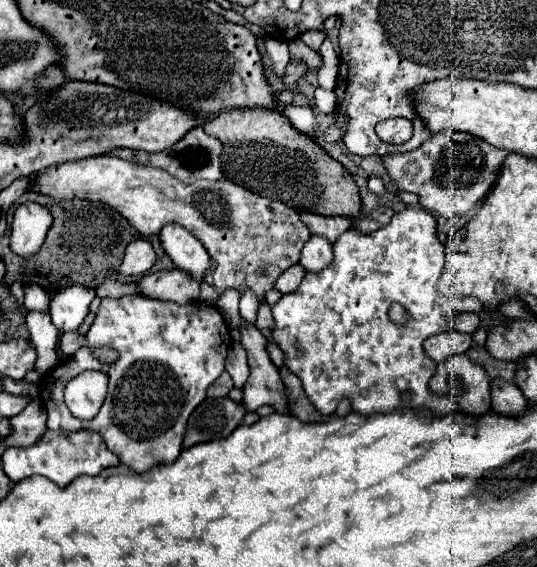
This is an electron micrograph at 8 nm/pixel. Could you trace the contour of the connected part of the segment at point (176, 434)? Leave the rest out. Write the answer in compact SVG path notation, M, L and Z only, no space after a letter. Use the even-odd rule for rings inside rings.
M122 296L118 300L104 298L96 314L94 324L86 334L86 346L74 356L56 366L40 384L40 398L46 406L50 430L96 430L106 440L108 448L120 458L120 462L138 474L144 474L160 464L172 464L182 452L182 438L186 432L188 416L206 398L208 386L224 372L224 360L230 346L230 332L218 308L206 302L194 302L180 306L176 302L148 300L144 296ZM108 346L118 352L118 360L112 364L100 362L94 354L96 348ZM84 370L102 370L110 376L110 390L100 412L92 420L80 420L72 416L64 402L66 384Z

